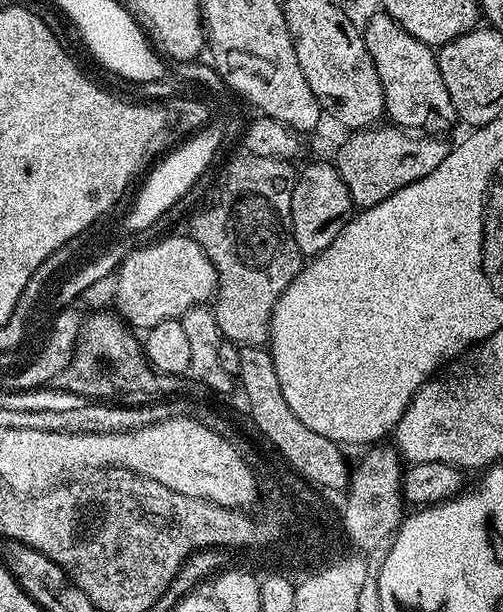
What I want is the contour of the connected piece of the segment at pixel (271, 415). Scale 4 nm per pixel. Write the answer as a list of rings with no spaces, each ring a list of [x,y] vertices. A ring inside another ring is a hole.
[[[245,345],[240,349],[240,357],[241,379],[238,385],[248,400],[248,413],[257,431],[261,433],[260,437],[281,454],[289,468],[313,486],[321,490],[347,490],[350,484],[350,465],[348,469],[345,450],[335,441],[326,439],[326,435],[310,431],[310,427],[306,427],[306,423],[302,423],[302,419],[290,411],[290,403],[286,403],[286,395],[282,395],[282,383],[278,383],[278,371],[274,371],[271,352],[258,345]]]

